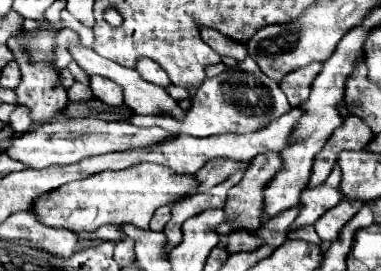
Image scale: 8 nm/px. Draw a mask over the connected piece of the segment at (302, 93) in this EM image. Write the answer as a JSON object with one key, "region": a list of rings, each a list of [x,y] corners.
{"region":[[[309,63],[307,67],[301,67],[301,69],[295,69],[291,73],[287,73],[281,81],[279,81],[279,87],[283,89],[283,93],[287,95],[289,103],[293,107],[301,105],[307,97],[309,97],[309,87],[311,87],[311,81],[319,75],[321,71],[321,63]]]}

